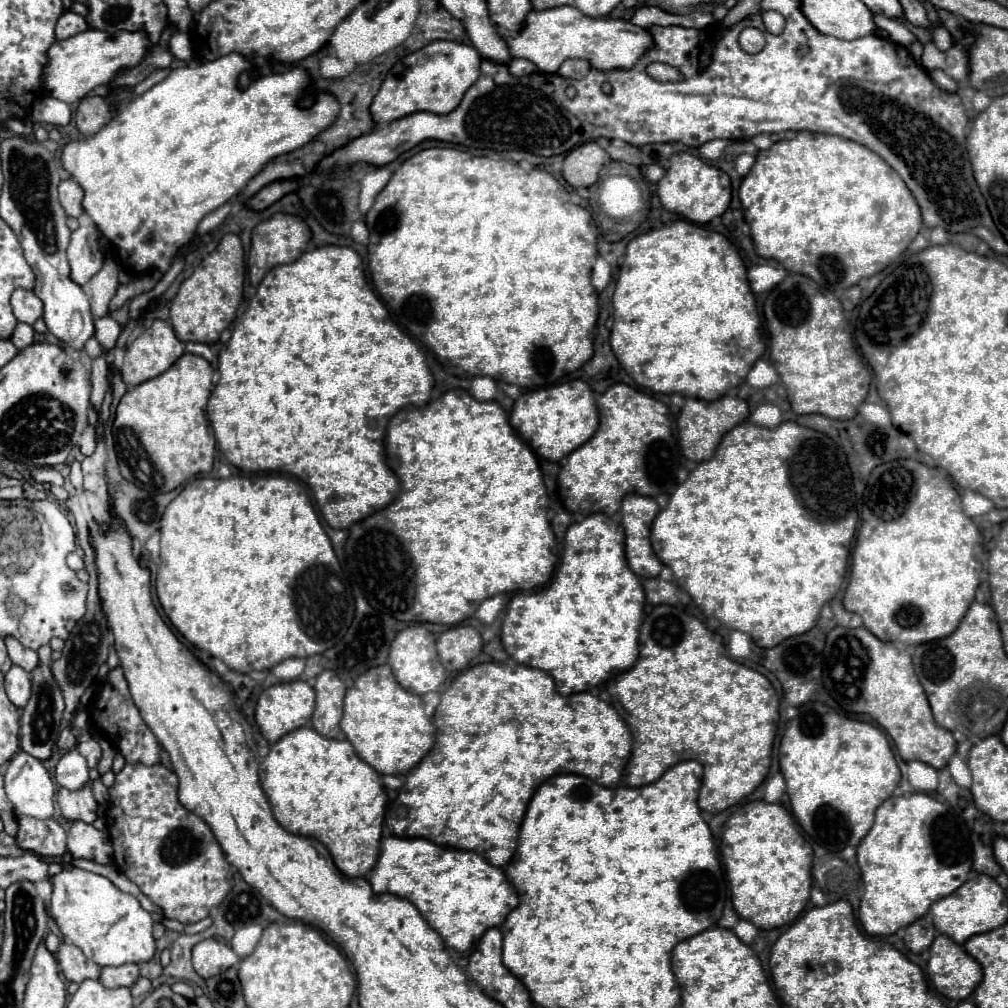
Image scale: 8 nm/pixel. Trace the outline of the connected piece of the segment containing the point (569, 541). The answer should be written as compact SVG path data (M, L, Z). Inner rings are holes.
M591 514L583 522L569 526L563 558L551 584L535 594L517 594L507 606L500 634L505 652L519 664L551 674L559 694L575 694L599 686L611 674L629 670L639 658L637 636L645 594L641 578L627 566L623 548L623 526L605 514Z

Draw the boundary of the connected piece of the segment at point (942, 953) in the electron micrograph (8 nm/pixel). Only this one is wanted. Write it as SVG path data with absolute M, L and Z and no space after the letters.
M939 934L931 944L927 974L935 990L951 1000L969 998L983 978L979 962L945 934Z

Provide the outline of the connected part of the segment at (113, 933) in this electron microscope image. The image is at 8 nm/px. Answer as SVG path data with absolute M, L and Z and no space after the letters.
M63 868L59 874L51 876L49 882L53 884L49 912L61 934L79 946L87 958L99 966L137 964L153 958L153 920L151 914L141 908L137 898L121 892L109 878L79 868Z

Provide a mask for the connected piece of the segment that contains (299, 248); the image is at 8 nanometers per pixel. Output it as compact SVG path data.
M275 214L273 218L257 224L253 228L253 242L247 258L247 268L249 268L249 282L251 286L257 286L267 270L279 264L291 264L295 262L307 248L307 242L311 240L311 230L309 226L299 218L291 214Z

